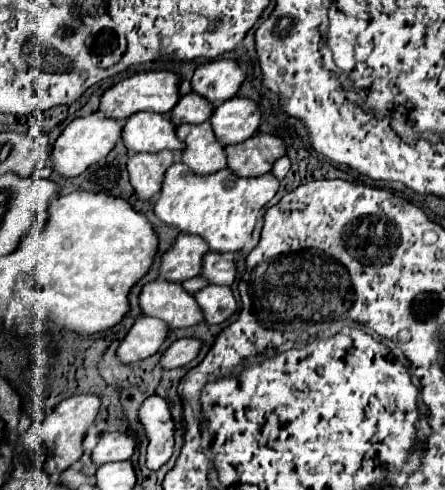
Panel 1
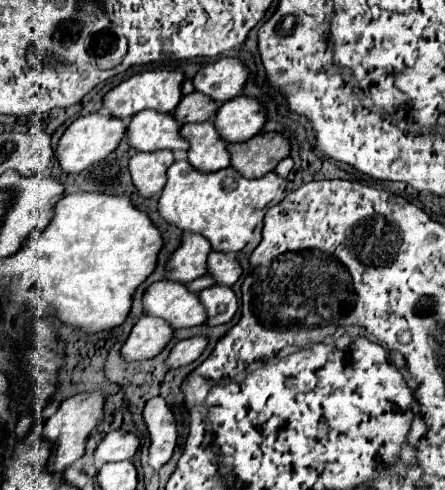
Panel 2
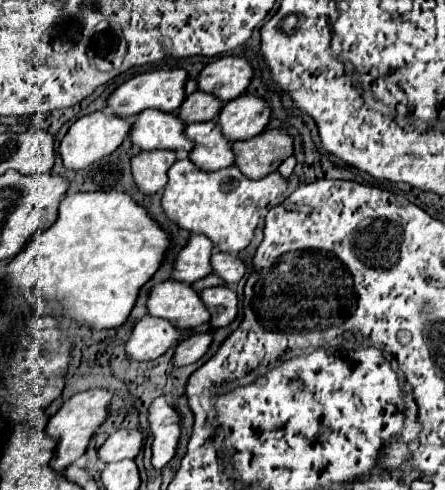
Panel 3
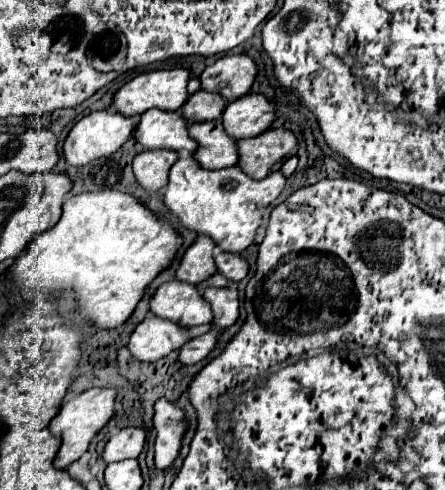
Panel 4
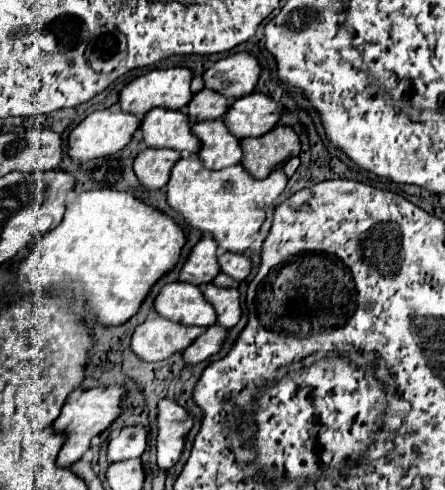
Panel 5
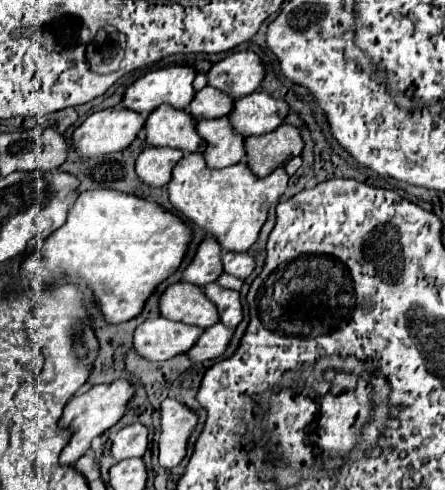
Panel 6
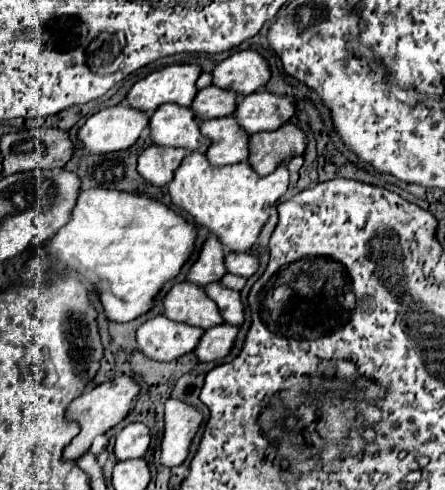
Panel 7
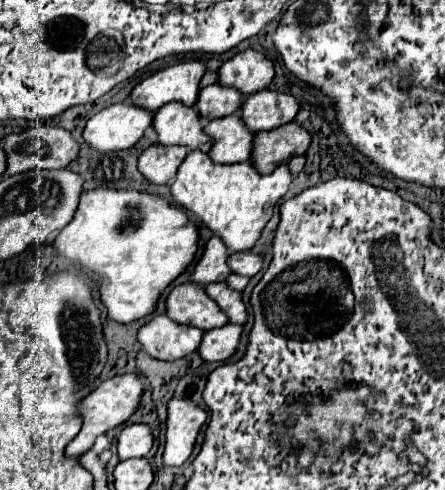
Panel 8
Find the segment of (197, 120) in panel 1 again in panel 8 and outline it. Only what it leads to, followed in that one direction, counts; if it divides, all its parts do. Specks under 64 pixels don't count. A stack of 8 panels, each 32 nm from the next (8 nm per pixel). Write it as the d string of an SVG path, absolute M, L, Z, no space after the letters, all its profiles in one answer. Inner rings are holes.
M212 84L202 88L196 110L204 120L214 120L214 118L224 118L228 114L234 114L244 102L244 96L236 92L236 88Z

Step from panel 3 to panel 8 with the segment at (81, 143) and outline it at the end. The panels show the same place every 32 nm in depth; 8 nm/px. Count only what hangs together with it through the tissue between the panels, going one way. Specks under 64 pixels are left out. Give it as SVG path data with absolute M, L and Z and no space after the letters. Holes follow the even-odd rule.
M118 102L92 116L82 136L94 150L100 152L126 150L142 138L148 126L152 126L152 116L154 114L150 110Z

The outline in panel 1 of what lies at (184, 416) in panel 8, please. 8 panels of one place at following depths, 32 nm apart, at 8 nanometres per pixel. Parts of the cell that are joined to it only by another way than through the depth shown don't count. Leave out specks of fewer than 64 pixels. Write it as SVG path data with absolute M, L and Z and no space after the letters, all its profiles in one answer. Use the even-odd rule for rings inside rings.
M150 396L140 408L140 422L146 428L148 444L148 468L158 470L166 464L174 450L174 420L172 414L160 396Z

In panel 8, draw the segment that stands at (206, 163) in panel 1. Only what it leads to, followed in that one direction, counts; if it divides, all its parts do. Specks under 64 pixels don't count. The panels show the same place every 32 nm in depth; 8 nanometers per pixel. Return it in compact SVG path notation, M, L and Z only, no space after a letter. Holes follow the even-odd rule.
M230 114L224 118L210 120L204 132L214 138L214 146L210 150L212 162L236 164L236 162L246 162L250 158L254 132L248 130L240 114Z

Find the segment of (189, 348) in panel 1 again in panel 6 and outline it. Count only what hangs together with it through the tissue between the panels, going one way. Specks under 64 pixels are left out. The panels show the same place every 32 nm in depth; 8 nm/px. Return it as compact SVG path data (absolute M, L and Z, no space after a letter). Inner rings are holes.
M214 324L214 326L206 328L204 334L200 336L200 340L188 352L190 360L206 362L206 360L220 358L224 354L224 350L228 348L232 336L234 336L234 328L228 328L224 324Z

